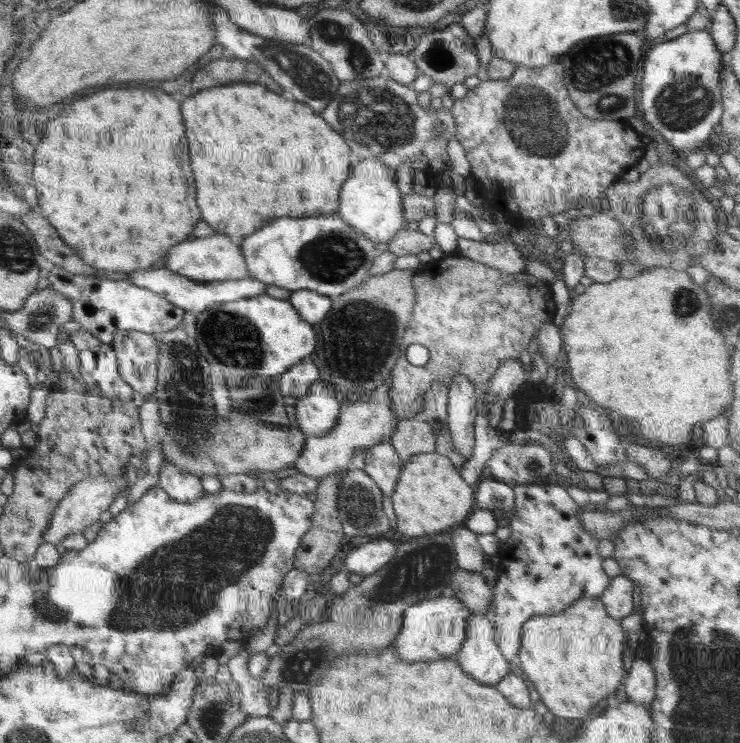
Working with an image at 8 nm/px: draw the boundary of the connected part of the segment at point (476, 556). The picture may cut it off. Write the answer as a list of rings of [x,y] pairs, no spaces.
[[[457,526],[449,532],[449,535],[455,546],[455,559],[458,568],[481,573],[484,569],[484,551],[476,539],[478,534],[465,526]]]

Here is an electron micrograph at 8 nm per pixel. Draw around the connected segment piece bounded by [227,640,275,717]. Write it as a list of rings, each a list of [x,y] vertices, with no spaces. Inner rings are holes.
[[[246,640],[243,641],[240,652],[227,663],[231,678],[236,680],[240,687],[240,699],[237,702],[241,711],[250,717],[270,717],[275,707],[274,696],[261,679],[250,676],[247,669],[250,656],[246,651],[247,645]]]

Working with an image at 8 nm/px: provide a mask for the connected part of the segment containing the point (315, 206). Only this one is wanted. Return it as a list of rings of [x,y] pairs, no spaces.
[[[228,84],[188,96],[182,102],[182,114],[198,188],[196,202],[202,220],[216,232],[239,240],[274,218],[332,214],[339,207],[342,185],[351,173],[351,152],[343,136],[306,104],[284,100],[260,84]]]

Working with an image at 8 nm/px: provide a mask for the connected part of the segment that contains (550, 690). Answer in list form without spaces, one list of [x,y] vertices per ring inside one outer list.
[[[596,597],[578,599],[561,613],[536,615],[525,621],[516,662],[524,670],[529,682],[536,686],[542,702],[550,712],[560,718],[580,718],[581,722],[600,700],[618,690],[626,672],[622,663],[622,652],[626,648],[625,631],[619,621],[606,612],[603,602]]]

